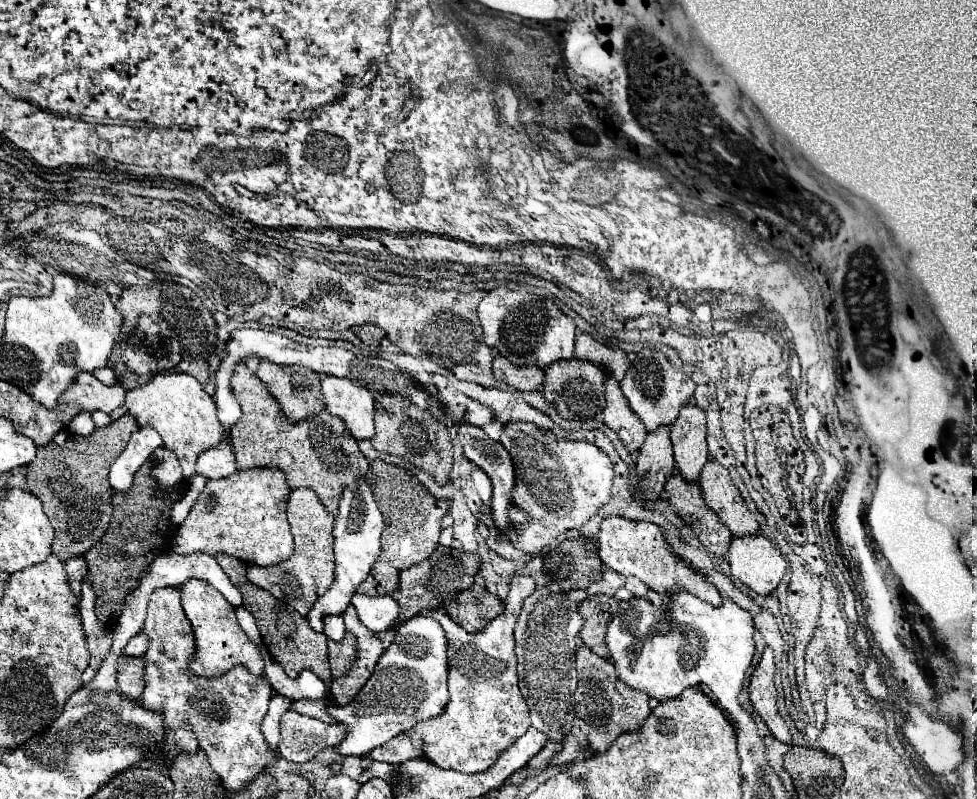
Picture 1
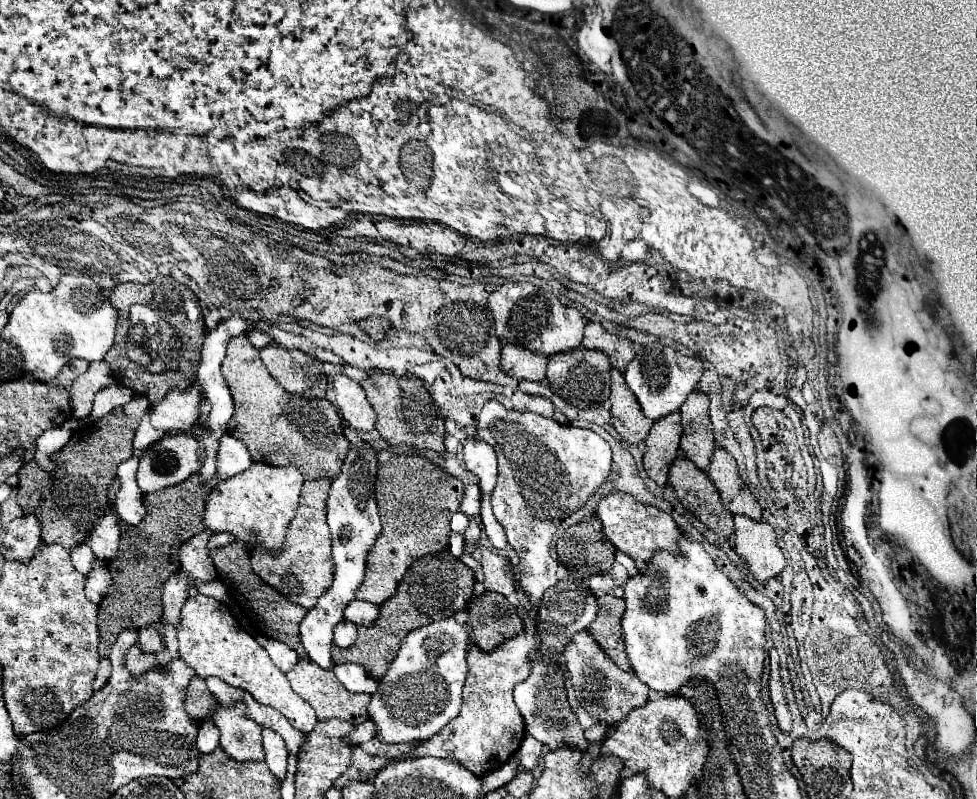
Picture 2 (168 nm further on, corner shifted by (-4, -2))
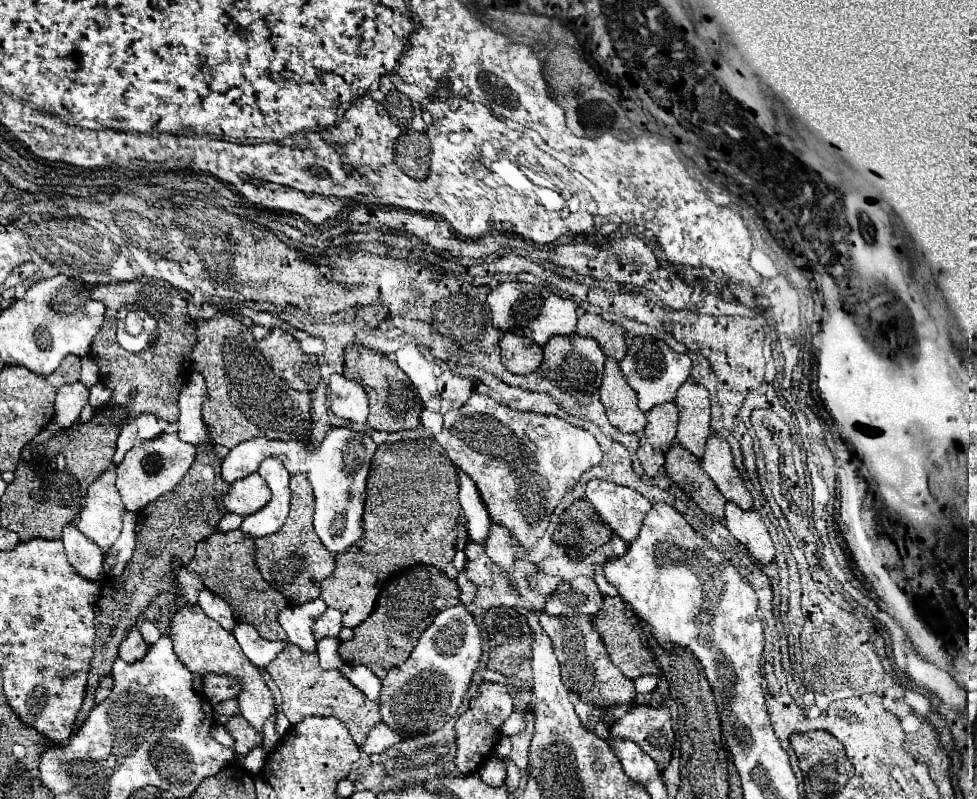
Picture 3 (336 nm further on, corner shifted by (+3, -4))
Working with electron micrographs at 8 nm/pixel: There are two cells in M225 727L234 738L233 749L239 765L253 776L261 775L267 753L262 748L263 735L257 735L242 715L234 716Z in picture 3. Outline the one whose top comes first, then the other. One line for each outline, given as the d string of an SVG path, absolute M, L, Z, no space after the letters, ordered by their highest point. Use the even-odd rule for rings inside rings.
M242 715L234 716L225 727L234 738L233 749L236 757L246 757L247 752L253 750L253 747L262 746L263 735L257 735Z
M262 746L253 747L253 750L247 752L246 757L238 758L239 765L252 773L253 776L261 775L261 769L264 768L266 750Z

